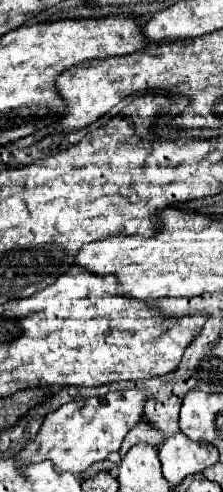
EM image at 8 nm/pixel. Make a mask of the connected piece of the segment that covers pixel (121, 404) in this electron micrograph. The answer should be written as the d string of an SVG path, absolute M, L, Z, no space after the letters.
M130 388L130 394L108 392L104 400L74 400L62 404L58 410L50 412L44 418L34 442L20 452L18 460L22 464L52 460L58 472L84 472L90 464L100 462L110 452L120 450L124 436L142 420L148 396L150 394L140 388Z

